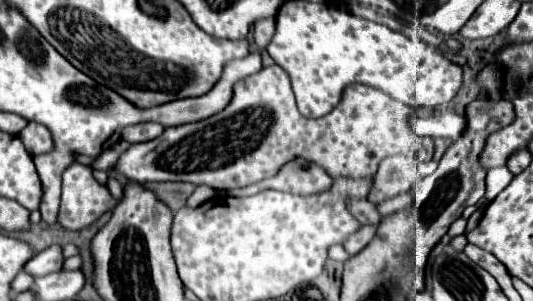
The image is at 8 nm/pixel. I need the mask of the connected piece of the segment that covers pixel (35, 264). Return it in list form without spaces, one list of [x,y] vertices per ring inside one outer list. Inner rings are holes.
[[[52,245],[52,247],[36,253],[36,255],[24,265],[24,271],[30,273],[32,277],[42,277],[42,275],[54,273],[54,271],[60,271],[60,269],[62,269],[62,263],[64,263],[62,249],[60,249],[58,245]]]

